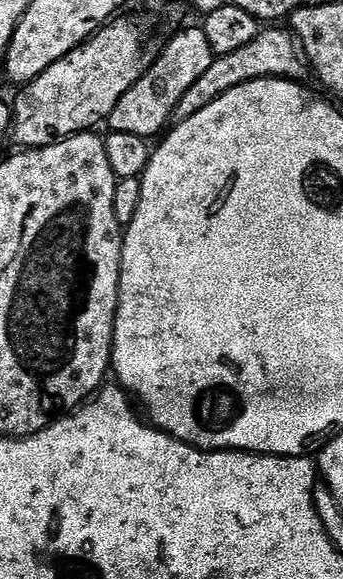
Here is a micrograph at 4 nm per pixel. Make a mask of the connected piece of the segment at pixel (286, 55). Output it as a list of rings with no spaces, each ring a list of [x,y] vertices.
[[[277,28],[262,29],[257,38],[251,40],[251,44],[243,44],[243,48],[239,48],[239,52],[214,57],[210,61],[207,72],[203,72],[203,76],[199,76],[199,80],[195,80],[195,84],[191,84],[191,88],[187,88],[187,92],[183,92],[180,100],[173,105],[172,121],[178,123],[183,120],[191,120],[191,116],[195,116],[195,112],[207,108],[207,104],[211,104],[220,94],[225,94],[231,88],[239,88],[239,84],[247,84],[251,80],[260,78],[304,79],[305,70],[307,74],[307,66],[299,53],[298,43],[292,33],[288,29],[273,29]]]

